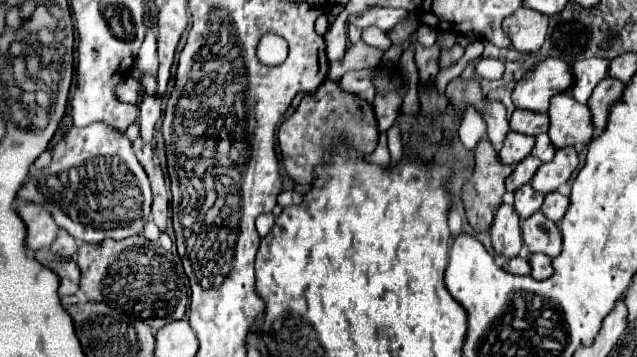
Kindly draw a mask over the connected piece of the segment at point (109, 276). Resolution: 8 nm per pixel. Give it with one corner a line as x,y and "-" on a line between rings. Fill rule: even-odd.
141,235
121,241
105,239
97,245
83,243
75,261
81,269
81,293
87,301
105,303
137,321
147,321
153,329
159,329
171,321
183,317
189,303
189,279
183,273
177,251
165,251
157,241
149,241

